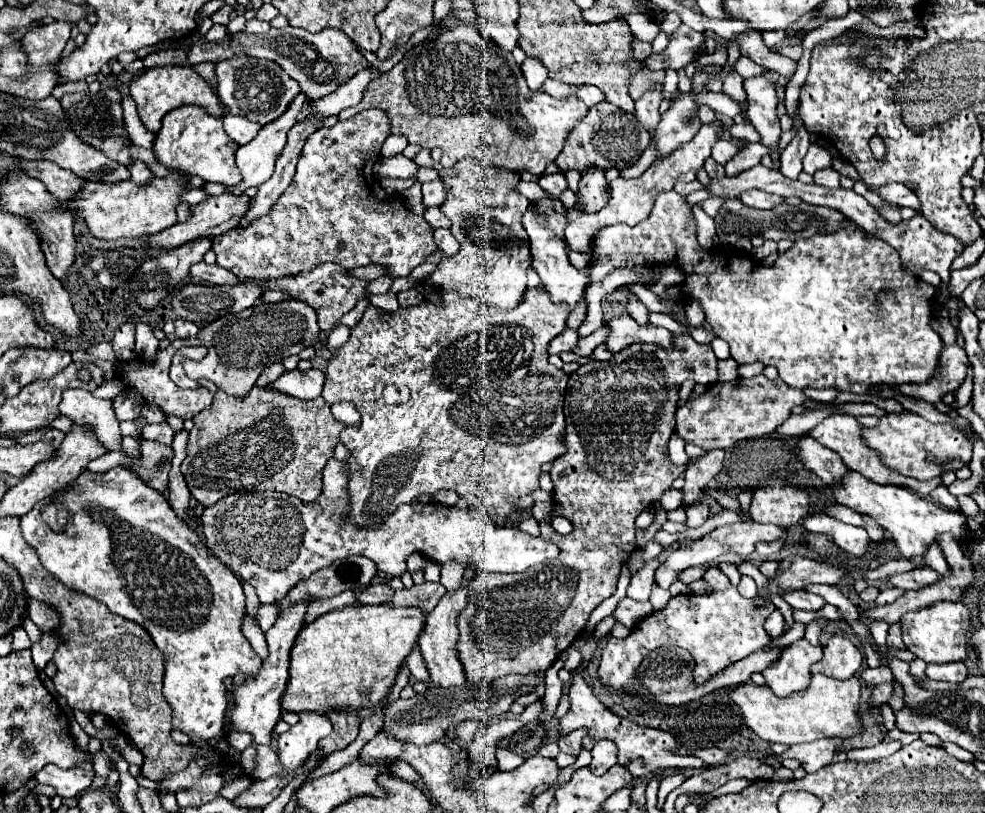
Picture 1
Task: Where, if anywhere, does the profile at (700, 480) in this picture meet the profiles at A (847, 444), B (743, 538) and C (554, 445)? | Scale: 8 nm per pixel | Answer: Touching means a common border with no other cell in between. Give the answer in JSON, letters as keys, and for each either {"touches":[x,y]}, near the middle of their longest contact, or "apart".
{"A":"apart","B":"apart","C":"apart"}

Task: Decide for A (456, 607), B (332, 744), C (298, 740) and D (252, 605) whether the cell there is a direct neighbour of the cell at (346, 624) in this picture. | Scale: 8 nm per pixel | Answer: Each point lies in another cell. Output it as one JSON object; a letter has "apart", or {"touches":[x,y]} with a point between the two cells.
{"A":{"touches":[422,631]},"B":{"touches":[340,710]},"C":{"touches":[312,710]},"D":"apart"}

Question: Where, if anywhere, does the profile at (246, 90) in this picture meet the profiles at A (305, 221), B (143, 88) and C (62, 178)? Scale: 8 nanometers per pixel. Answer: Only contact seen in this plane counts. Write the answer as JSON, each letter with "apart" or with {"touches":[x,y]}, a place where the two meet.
{"A":"apart","B":{"touches":[220,99]},"C":"apart"}

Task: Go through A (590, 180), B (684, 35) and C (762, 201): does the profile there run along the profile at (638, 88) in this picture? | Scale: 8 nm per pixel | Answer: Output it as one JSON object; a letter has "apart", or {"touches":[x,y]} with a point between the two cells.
{"A":"apart","B":{"touches":[652,70]},"C":"apart"}

